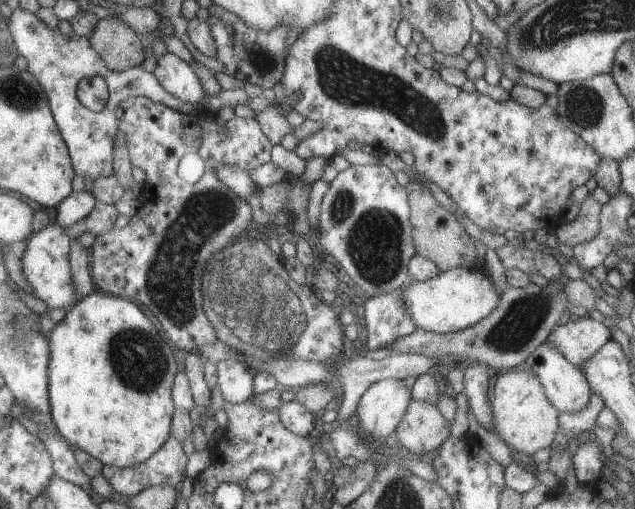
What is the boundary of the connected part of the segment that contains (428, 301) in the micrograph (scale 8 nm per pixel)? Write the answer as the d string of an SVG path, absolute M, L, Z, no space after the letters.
M477 264L473 269L457 267L437 273L427 281L414 279L413 283L405 286L403 301L409 311L407 315L413 317L417 328L443 334L463 330L487 317L497 307L499 293L482 264Z

